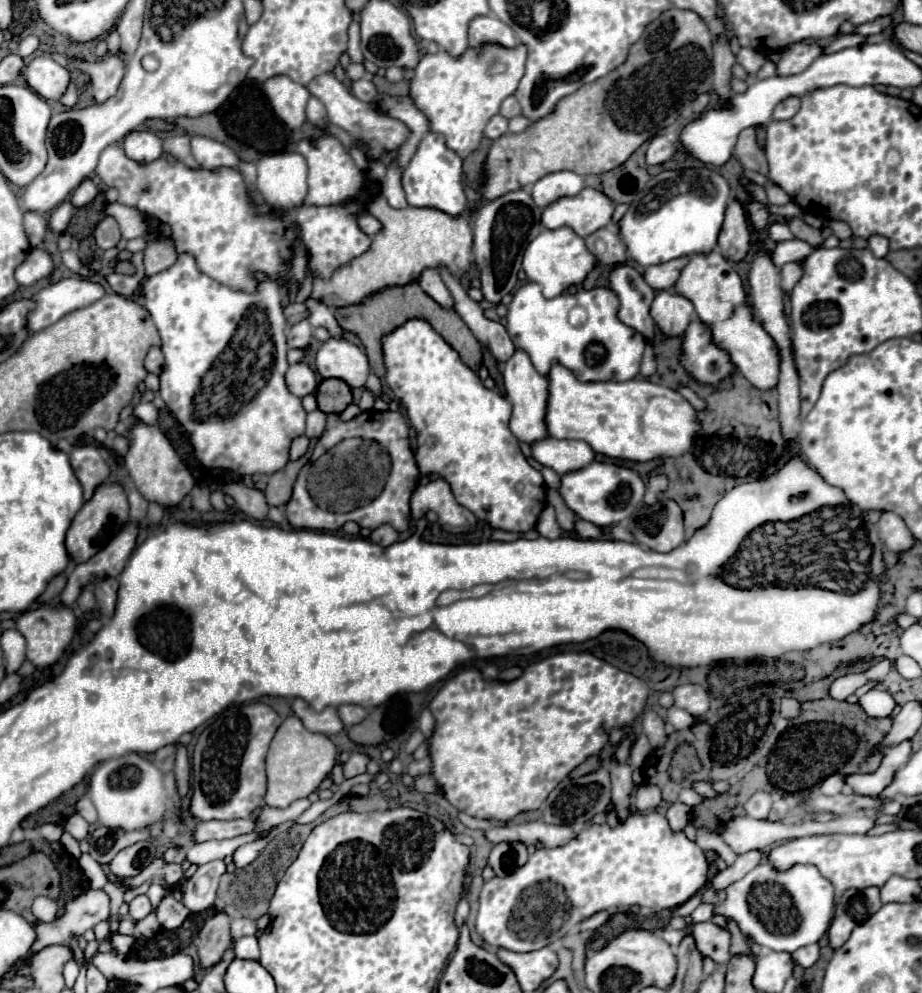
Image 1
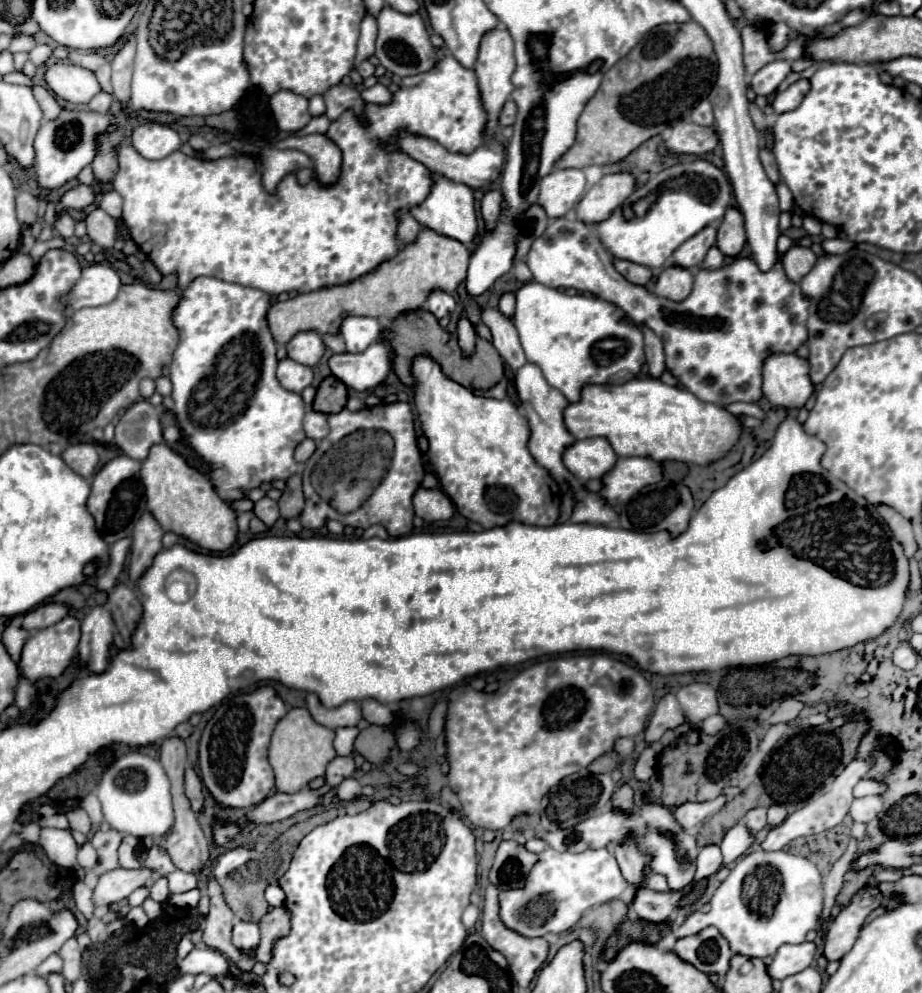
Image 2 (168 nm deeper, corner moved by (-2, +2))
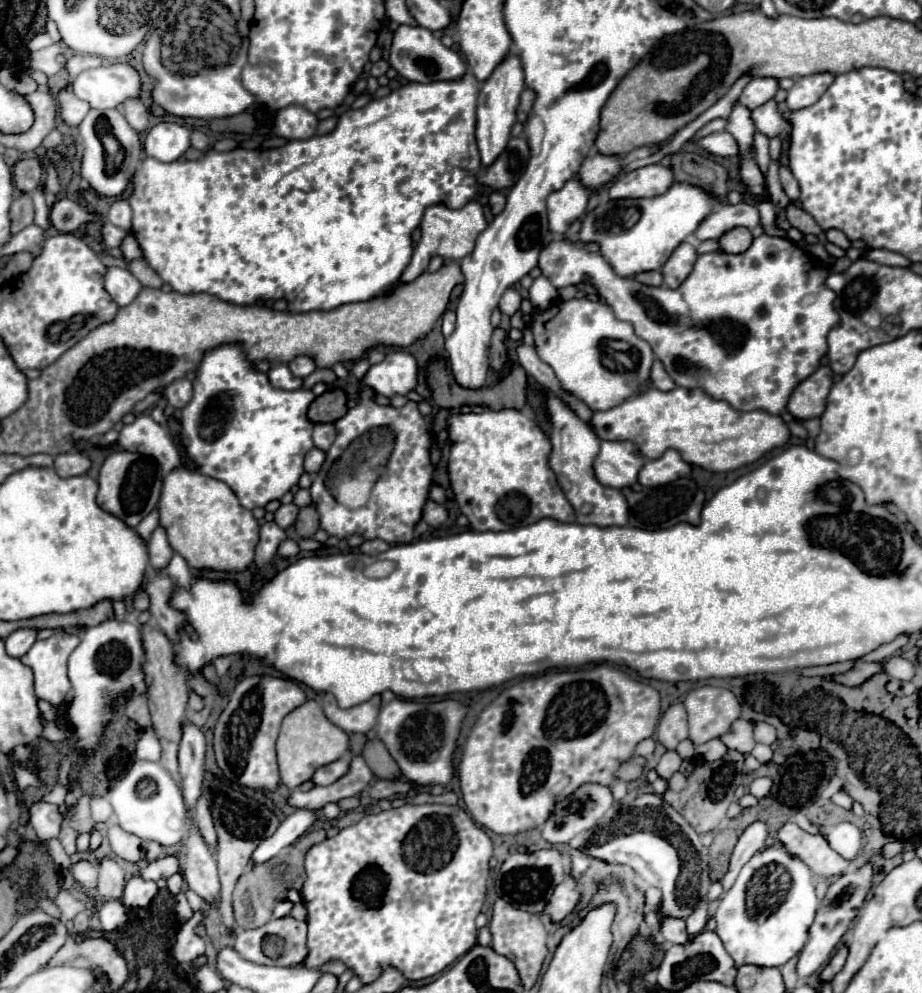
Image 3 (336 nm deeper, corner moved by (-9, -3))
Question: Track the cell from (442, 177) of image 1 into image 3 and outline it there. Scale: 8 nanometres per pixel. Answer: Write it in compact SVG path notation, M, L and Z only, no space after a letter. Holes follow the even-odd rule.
M468 201L460 209L450 209L444 203L436 203L436 205L432 205L424 211L420 229L422 229L422 239L416 245L414 257L412 257L410 265L406 267L406 271L402 273L398 283L408 283L408 281L416 279L426 269L428 259L432 255L440 255L440 257L446 257L446 259L452 259L452 261L460 261L462 257L466 257L474 249L476 237L486 229L486 217L484 217L482 205L478 201Z

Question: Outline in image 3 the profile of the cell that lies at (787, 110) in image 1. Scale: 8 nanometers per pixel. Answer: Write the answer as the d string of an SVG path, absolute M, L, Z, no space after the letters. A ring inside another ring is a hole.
M814 73L814 75L798 77L786 97L788 109L796 111L802 107L814 105L824 95L824 91L828 89L828 85L832 81L834 81L834 75L830 75L830 73Z

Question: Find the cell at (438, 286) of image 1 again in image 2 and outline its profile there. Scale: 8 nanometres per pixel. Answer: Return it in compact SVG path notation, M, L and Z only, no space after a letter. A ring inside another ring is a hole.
M435 290L435 292L429 294L425 310L429 310L431 314L435 314L437 318L445 318L445 316L449 316L455 310L455 306L457 306L457 302L453 300L451 294Z

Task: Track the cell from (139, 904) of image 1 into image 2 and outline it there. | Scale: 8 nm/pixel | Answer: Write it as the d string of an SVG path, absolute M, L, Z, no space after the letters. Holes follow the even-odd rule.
M161 876L161 878L151 886L151 894L149 894L149 896L151 896L153 900L157 900L157 902L165 902L165 900L171 896L165 876Z

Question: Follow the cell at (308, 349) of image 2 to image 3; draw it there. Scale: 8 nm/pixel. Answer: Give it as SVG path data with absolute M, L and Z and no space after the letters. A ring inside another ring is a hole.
M298 355L298 357L294 357L294 359L288 363L288 367L290 367L290 371L292 371L294 375L298 375L298 377L308 377L308 375L316 369L316 361L314 361L312 357L308 357L308 355Z

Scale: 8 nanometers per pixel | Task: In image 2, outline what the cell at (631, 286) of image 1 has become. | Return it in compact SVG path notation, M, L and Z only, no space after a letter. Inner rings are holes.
M641 326L641 332L645 336L645 358L649 366L649 374L653 378L659 378L665 372L665 354L663 354L663 342L659 336L655 336L649 328Z

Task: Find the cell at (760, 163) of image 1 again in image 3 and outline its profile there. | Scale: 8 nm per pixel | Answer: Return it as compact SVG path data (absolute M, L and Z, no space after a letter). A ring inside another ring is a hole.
M780 167L780 183L782 183L782 189L784 193L790 197L790 201L796 201L800 197L800 191L798 191L798 181L794 179L794 175L790 173L788 167Z

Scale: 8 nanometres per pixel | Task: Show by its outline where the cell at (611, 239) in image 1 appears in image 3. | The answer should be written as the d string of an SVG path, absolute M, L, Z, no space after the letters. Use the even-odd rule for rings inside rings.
M646 271L646 273L638 273L638 275L634 275L634 279L636 279L638 283L652 285L652 287L660 287L660 285L662 285L662 273L660 273L660 271Z

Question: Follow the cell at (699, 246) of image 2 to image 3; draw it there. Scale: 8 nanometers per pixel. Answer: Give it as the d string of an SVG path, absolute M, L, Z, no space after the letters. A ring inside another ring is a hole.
M752 203L724 205L724 207L718 207L718 211L714 211L714 215L710 215L710 219L706 219L706 223L698 227L698 231L694 231L694 239L698 243L708 239L720 239L726 231L734 229L736 225L754 229L758 223L760 223L760 217L758 217L756 205Z

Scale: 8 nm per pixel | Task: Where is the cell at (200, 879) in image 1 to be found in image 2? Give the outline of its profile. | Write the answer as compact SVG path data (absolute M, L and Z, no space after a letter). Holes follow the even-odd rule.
M249 848L229 850L227 854L223 854L223 856L215 862L211 874L213 874L215 878L223 878L223 876L227 876L231 870L243 866L243 864L249 860L249 856L251 856L251 850L249 850Z

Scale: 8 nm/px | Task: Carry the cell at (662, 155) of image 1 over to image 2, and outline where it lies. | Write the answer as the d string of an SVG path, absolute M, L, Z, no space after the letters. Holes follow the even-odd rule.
M677 124L671 132L671 138L665 142L669 152L675 154L705 154L717 146L719 138L713 128L699 124Z

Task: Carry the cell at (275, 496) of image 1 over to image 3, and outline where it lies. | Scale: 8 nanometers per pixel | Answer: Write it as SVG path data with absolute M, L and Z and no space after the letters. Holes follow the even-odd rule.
M306 505L300 509L294 529L298 533L298 537L312 537L318 529L318 511L314 505Z

